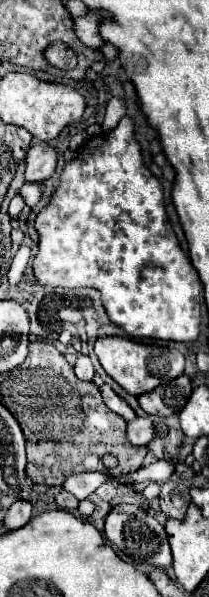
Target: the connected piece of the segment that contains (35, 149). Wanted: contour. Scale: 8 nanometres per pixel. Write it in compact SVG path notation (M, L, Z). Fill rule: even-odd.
M39 142L29 148L25 180L27 182L43 182L57 168L57 150L45 142Z

